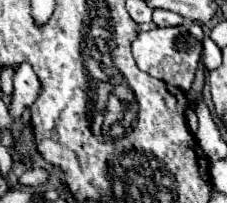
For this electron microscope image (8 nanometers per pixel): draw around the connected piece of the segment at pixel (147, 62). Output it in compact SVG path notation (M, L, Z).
M184 22L182 26L174 26L174 28L152 28L148 32L138 32L136 40L132 42L132 54L140 70L148 72L158 80L164 80L170 86L188 92L200 62L202 36L204 36L202 28L196 22Z

